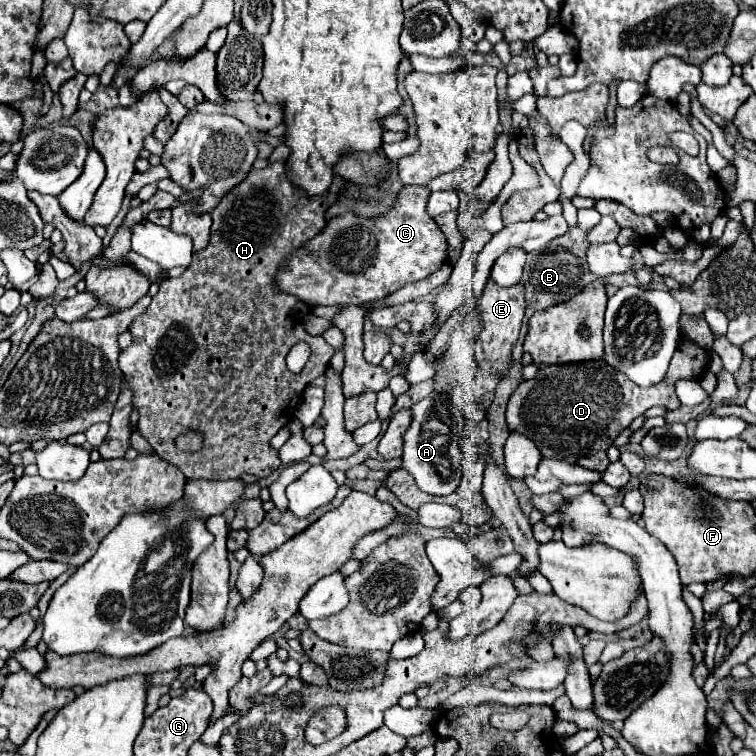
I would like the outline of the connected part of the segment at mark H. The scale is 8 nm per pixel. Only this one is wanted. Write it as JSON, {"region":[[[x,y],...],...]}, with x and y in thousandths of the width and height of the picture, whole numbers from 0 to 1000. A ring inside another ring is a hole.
{"region":[[[364,213],[364,216],[356,216],[353,221],[348,224],[335,224],[324,239],[319,239],[319,245],[311,245],[300,261],[295,261],[287,271],[287,276],[282,276],[282,298],[279,298],[279,316],[276,316],[276,324],[261,335],[255,335],[255,348],[247,353],[247,358],[234,366],[234,369],[218,369],[210,374],[210,388],[202,393],[200,403],[194,406],[194,411],[184,419],[179,419],[179,425],[173,427],[171,438],[176,443],[176,454],[160,464],[157,470],[157,485],[165,496],[165,504],[173,507],[176,512],[176,536],[184,541],[184,570],[187,575],[194,578],[197,589],[202,591],[205,599],[210,599],[218,610],[234,615],[239,620],[239,626],[253,636],[253,634],[313,634],[316,628],[340,628],[340,631],[353,631],[358,628],[358,623],[369,620],[372,615],[372,607],[369,607],[369,599],[356,589],[356,581],[369,570],[374,567],[390,549],[393,538],[396,538],[396,530],[401,525],[401,517],[403,512],[409,509],[409,504],[419,501],[422,496],[430,493],[433,483],[435,483],[435,475],[440,472],[443,462],[425,446],[425,443],[411,443],[401,435],[390,435],[393,430],[393,422],[390,422],[390,403],[396,401],[393,393],[382,393],[380,388],[372,388],[364,377],[361,377],[361,366],[366,366],[366,356],[372,356],[372,348],[377,348],[382,343],[382,335],[393,332],[403,319],[414,316],[430,298],[430,279],[440,271],[440,266],[446,263],[446,255],[454,250],[456,245],[456,237],[451,231],[443,231],[435,253],[427,258],[427,261],[409,261],[401,250],[393,250],[390,245],[385,245],[382,239],[382,231],[380,231],[380,221],[377,221],[377,213]],[[396,451],[403,451],[409,459],[411,459],[411,472],[403,483],[403,491],[398,493],[385,493],[377,483],[377,472],[380,467],[385,464],[385,459]],[[247,567],[261,567],[269,573],[271,583],[269,583],[269,594],[263,599],[245,599],[245,597],[237,597],[229,586],[229,581],[234,575],[239,575],[242,570]]]}

